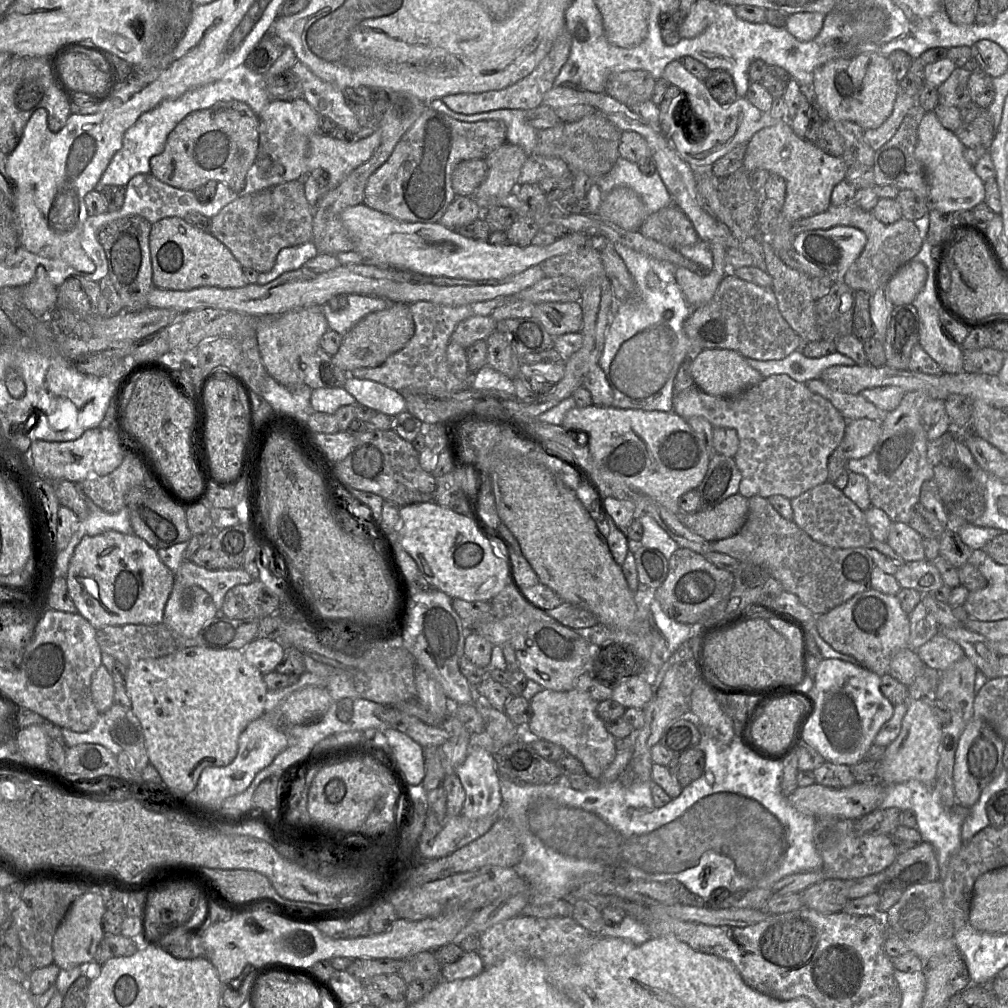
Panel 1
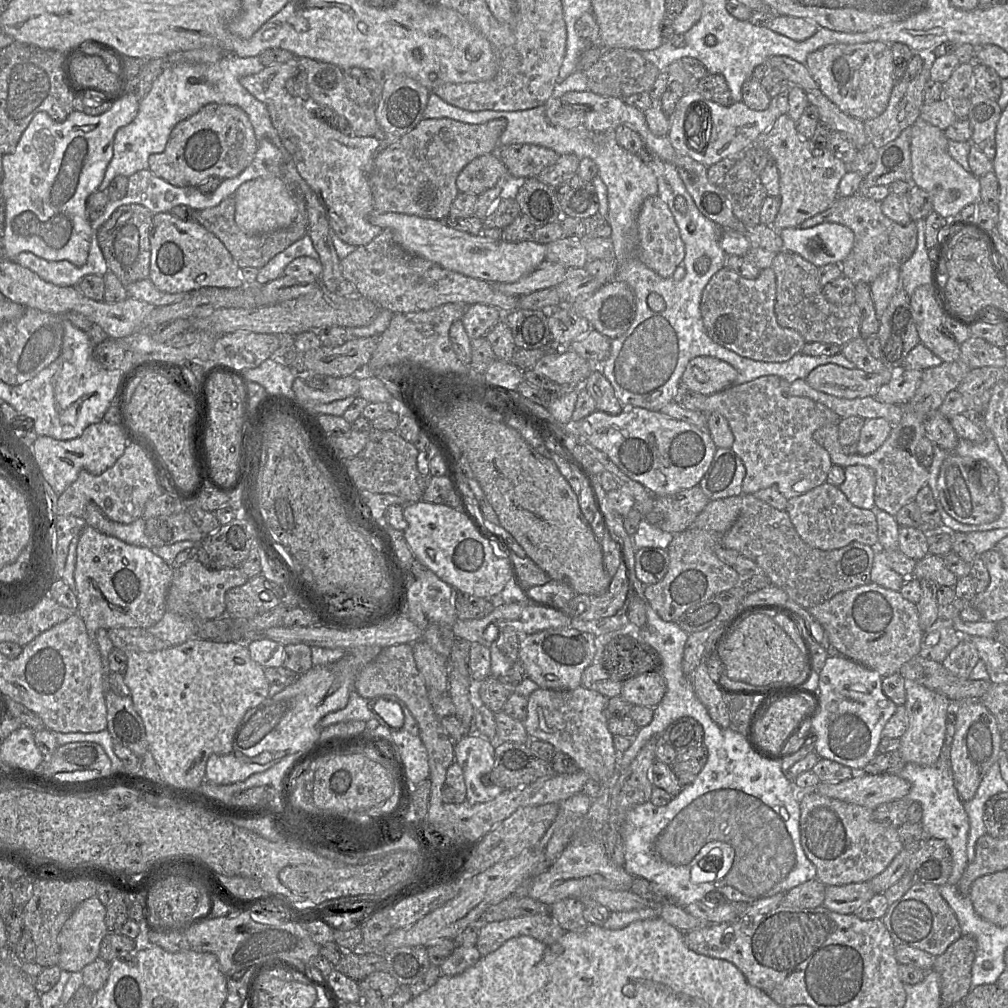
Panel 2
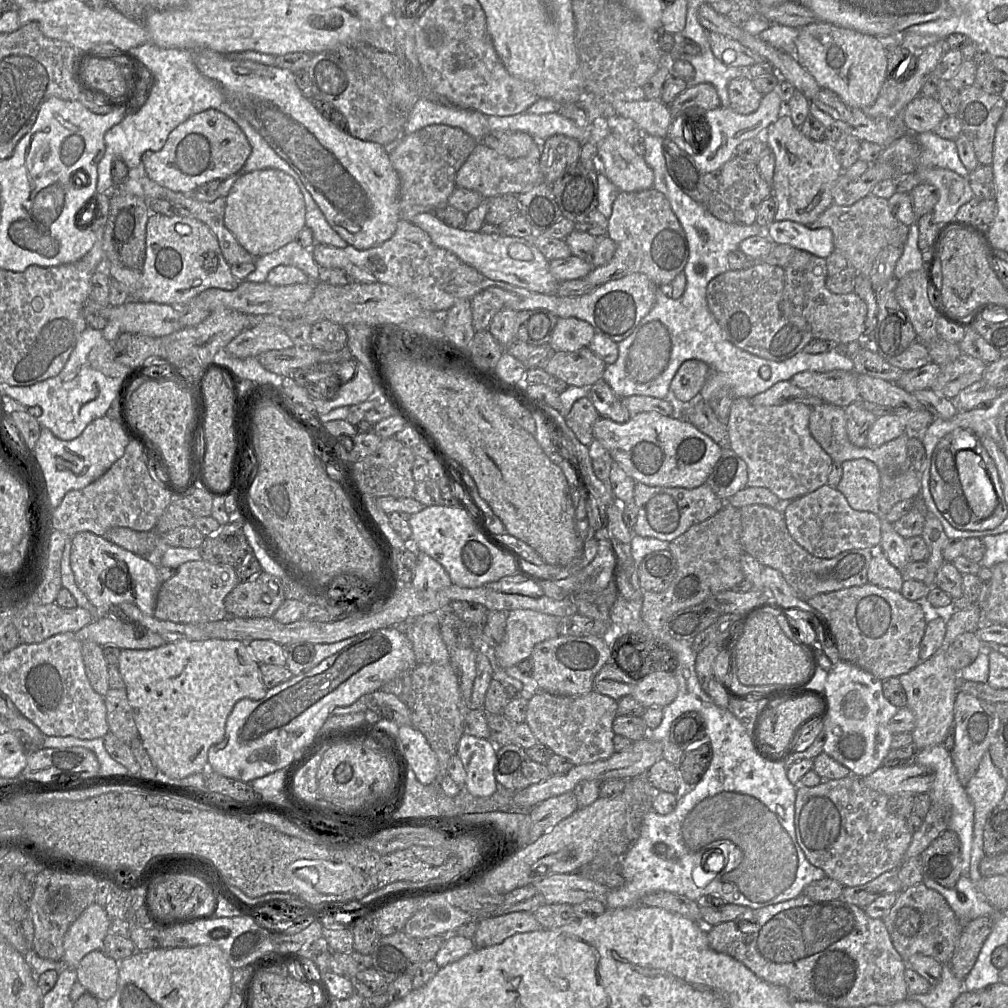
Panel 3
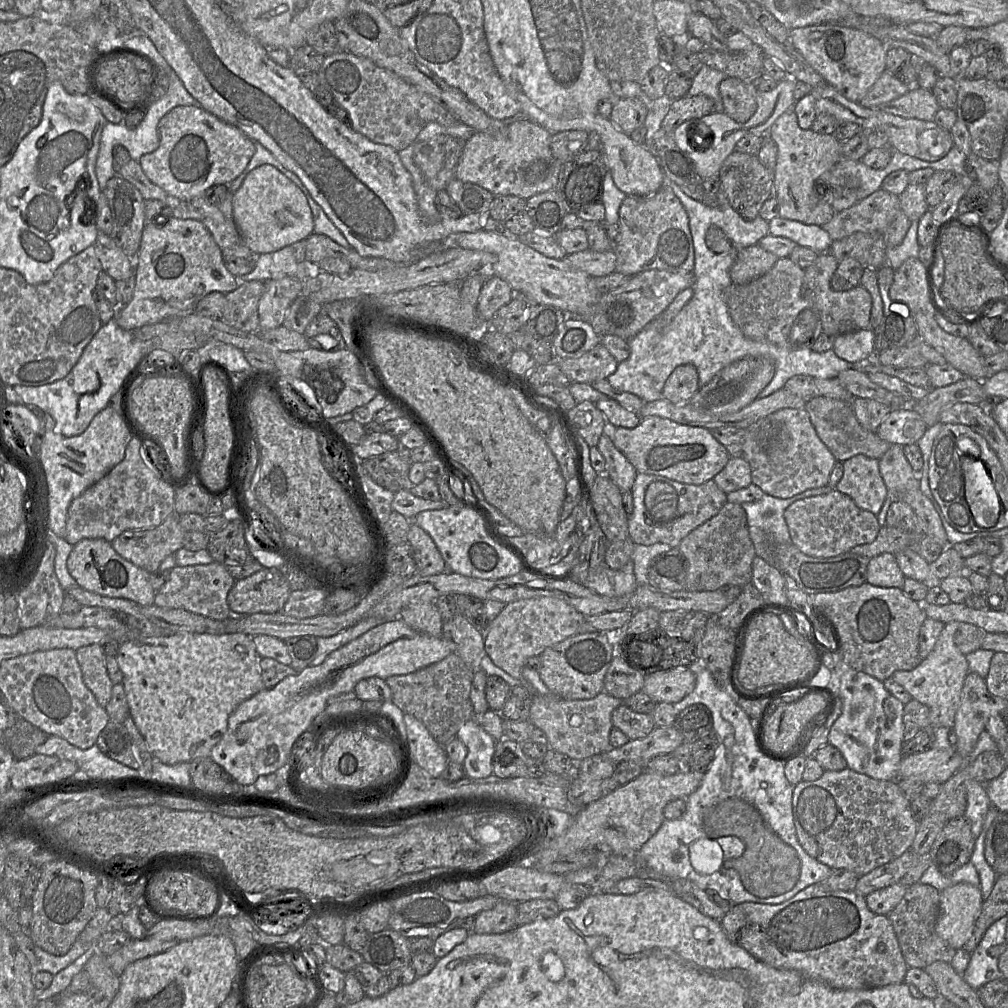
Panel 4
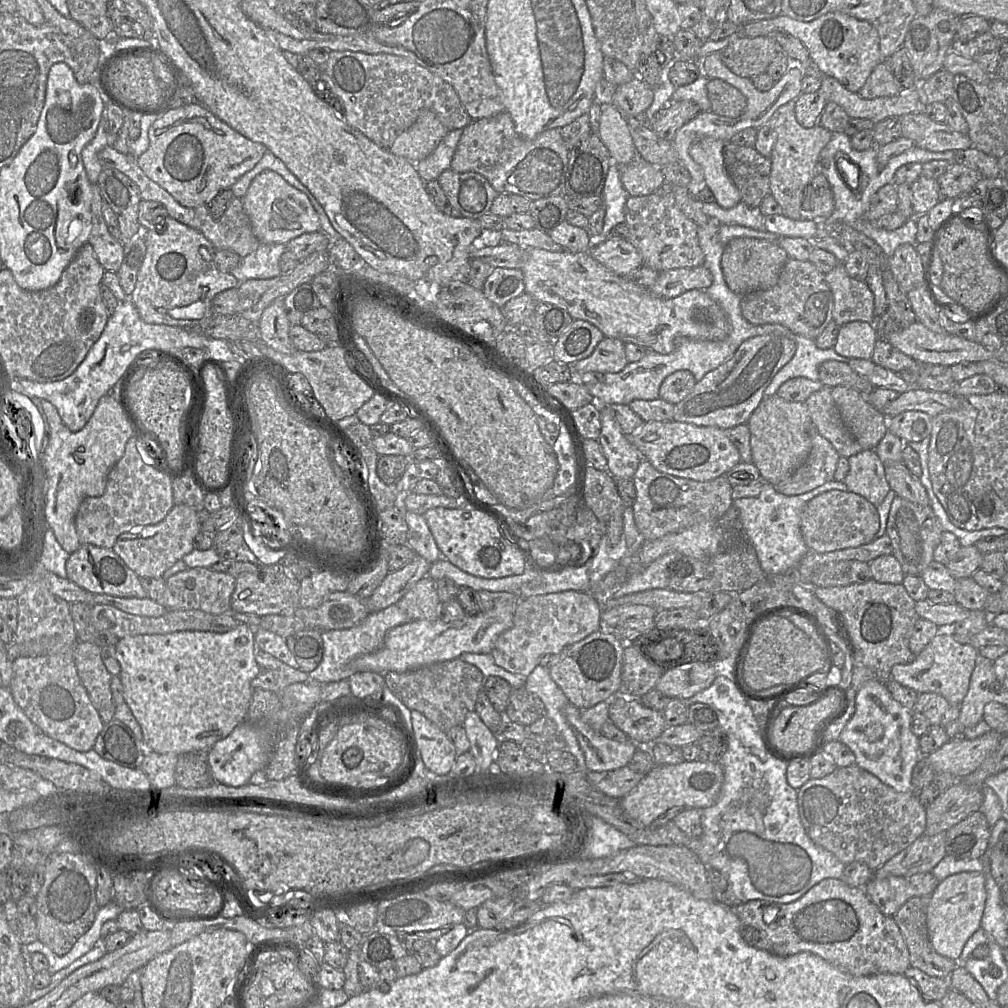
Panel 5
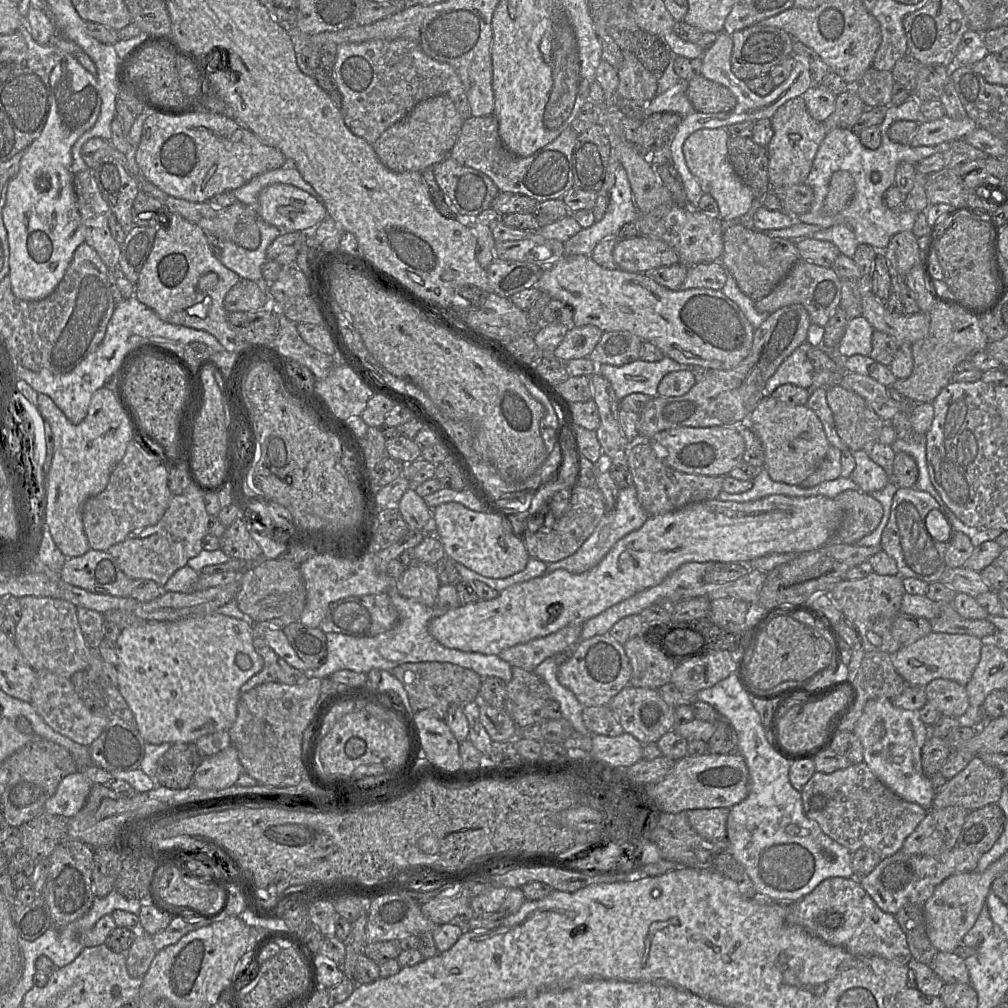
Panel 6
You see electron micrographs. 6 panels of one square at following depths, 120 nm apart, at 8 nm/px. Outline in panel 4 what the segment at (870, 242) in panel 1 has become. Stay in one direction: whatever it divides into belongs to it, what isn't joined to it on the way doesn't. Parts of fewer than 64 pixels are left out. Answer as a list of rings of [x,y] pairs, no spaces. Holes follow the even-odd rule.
[[[880,189],[853,206],[835,212],[822,228],[832,240],[839,240],[857,232],[884,233],[899,213],[899,196]]]

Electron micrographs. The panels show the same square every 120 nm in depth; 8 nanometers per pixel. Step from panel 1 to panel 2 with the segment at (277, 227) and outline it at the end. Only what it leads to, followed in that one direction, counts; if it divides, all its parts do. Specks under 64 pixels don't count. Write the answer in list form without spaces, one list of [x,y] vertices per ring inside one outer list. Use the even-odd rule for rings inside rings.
[[[292,186],[292,197],[297,204],[297,216],[294,222],[286,228],[272,232],[250,234],[243,231],[235,222],[235,199],[233,196],[225,198],[217,206],[203,210],[195,210],[194,221],[213,233],[224,244],[240,268],[255,267],[260,269],[275,255],[308,234],[306,202],[300,190],[295,186]]]

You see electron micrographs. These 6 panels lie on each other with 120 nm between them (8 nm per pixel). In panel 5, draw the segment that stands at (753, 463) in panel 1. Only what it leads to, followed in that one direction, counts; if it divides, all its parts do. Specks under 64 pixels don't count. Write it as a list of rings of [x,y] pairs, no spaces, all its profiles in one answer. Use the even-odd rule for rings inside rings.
[[[811,428],[812,447],[803,464],[788,478],[774,485],[784,495],[803,494],[834,480],[840,455],[833,445]]]

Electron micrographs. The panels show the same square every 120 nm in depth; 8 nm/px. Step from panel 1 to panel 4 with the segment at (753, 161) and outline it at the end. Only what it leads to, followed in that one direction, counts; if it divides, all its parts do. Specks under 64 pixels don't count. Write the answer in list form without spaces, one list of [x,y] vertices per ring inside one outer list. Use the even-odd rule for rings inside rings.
[[[793,108],[775,120],[767,134],[777,145],[777,158],[773,169],[773,195],[779,204],[779,217],[818,226],[828,223],[835,211],[832,205],[817,193],[816,180],[829,172],[842,157],[841,143],[833,134],[820,134],[811,129],[802,129]]]

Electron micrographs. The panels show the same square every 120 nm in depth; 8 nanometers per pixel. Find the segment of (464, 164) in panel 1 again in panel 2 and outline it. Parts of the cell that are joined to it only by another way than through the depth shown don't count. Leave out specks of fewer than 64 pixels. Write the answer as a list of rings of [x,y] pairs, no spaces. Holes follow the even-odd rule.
[[[496,153],[479,156],[459,173],[456,185],[459,192],[480,195],[494,187],[500,179],[510,179],[507,167]]]

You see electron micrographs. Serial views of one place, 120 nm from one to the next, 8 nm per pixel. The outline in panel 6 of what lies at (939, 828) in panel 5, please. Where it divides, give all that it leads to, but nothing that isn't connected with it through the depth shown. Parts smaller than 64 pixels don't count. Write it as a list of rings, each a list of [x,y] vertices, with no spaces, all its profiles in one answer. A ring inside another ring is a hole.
[[[974,756],[970,763],[956,776],[947,781],[940,793],[934,797],[931,809],[940,809],[948,806],[960,806],[974,811],[989,804],[997,804],[1002,794],[1004,783],[1001,772]]]

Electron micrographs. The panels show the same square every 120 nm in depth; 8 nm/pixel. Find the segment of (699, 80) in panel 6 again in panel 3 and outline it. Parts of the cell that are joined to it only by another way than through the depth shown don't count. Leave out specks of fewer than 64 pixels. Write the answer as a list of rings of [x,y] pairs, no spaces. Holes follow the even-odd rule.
[[[748,74],[735,78],[728,84],[730,106],[737,113],[748,115],[756,111],[763,95],[757,91]]]

